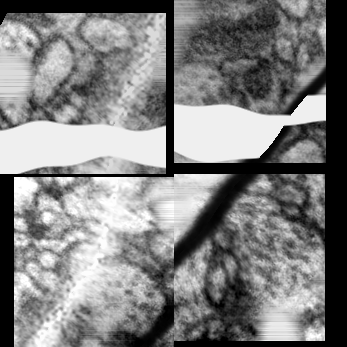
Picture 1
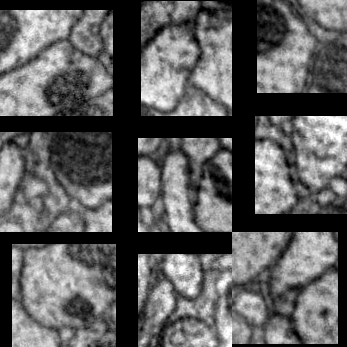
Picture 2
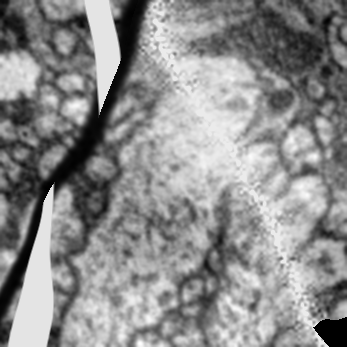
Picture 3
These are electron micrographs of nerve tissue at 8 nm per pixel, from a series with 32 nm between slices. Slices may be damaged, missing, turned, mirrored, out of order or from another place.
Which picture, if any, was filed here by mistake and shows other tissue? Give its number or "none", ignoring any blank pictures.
2

